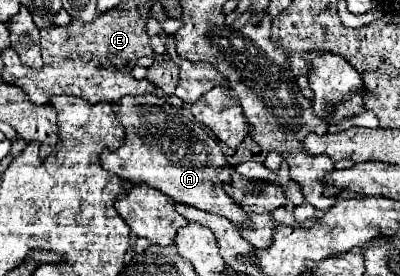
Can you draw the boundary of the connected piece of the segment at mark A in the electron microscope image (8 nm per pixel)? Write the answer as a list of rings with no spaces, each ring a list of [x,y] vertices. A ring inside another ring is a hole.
[[[156,95],[124,97],[116,103],[118,119],[126,131],[124,145],[110,153],[104,151],[102,167],[116,173],[128,183],[150,185],[176,203],[184,203],[202,211],[210,211],[230,219],[236,225],[252,227],[250,217],[240,205],[224,191],[224,185],[232,183],[232,169],[220,151],[218,141],[208,131],[194,123],[188,115],[172,107],[166,99]]]

